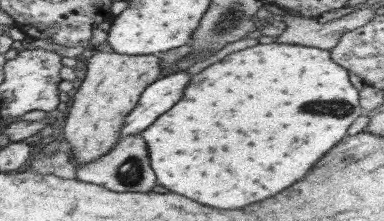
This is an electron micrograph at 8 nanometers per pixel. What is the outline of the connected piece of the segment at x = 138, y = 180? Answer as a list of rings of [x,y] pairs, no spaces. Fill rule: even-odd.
[[[139,134],[125,136],[107,155],[83,166],[73,164],[73,167],[75,179],[102,186],[113,192],[151,192],[151,186],[155,186],[155,176],[149,168],[145,140]]]

